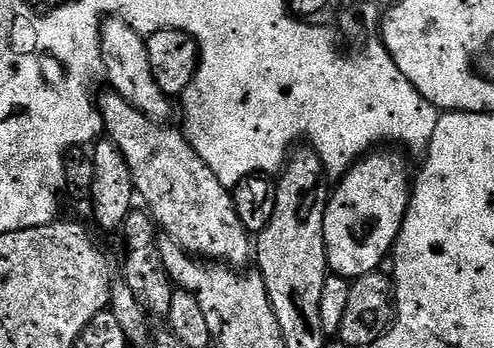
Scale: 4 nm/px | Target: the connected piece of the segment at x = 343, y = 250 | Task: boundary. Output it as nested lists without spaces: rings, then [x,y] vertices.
[[[373,151],[357,161],[339,178],[337,185],[340,186],[331,190],[324,211],[324,238],[328,268],[335,276],[355,279],[367,273],[377,272],[383,266],[380,264],[383,261],[385,264],[386,258],[391,254],[408,214],[408,202],[412,200],[413,186],[410,184],[410,173],[408,177],[408,165],[403,156],[405,157],[405,154],[400,151]]]

